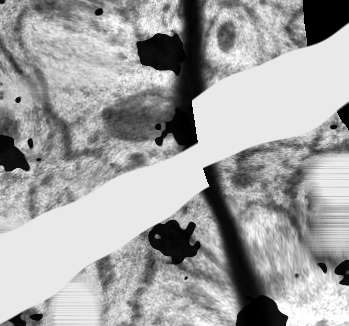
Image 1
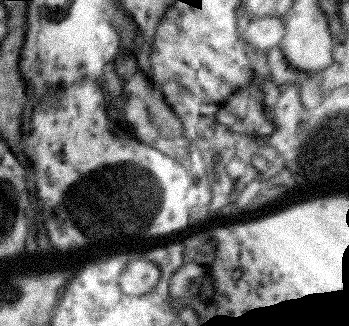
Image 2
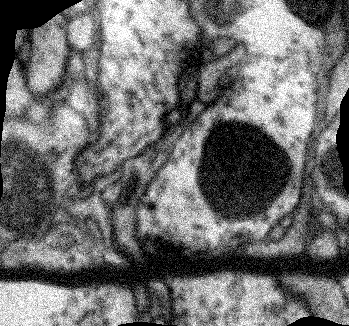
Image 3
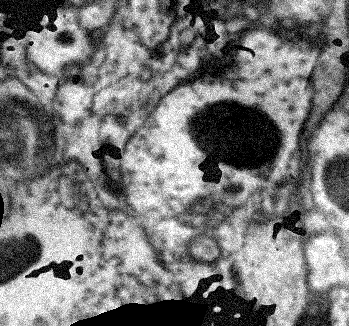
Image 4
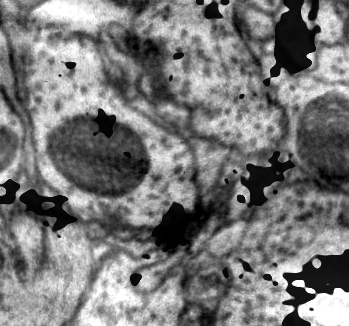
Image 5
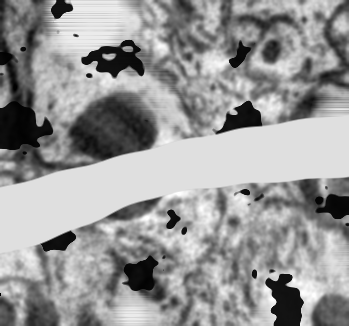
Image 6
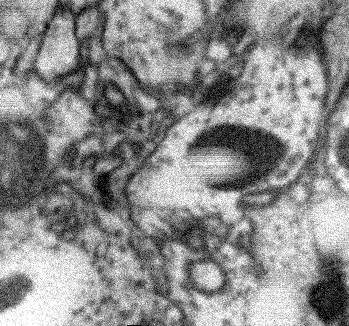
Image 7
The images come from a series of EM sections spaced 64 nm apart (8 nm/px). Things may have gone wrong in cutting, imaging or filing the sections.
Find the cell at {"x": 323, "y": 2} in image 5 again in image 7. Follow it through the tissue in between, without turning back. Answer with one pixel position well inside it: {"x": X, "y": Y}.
{"x": 13, "y": 24}

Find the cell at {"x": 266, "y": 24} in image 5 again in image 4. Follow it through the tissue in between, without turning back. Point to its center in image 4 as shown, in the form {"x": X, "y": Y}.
{"x": 96, "y": 15}

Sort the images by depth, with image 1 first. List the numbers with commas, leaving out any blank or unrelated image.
1, 6, 4, 7, 2, 3, 5

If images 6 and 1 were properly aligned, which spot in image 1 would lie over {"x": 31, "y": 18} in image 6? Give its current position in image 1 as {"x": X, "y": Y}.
{"x": 16, "y": 5}

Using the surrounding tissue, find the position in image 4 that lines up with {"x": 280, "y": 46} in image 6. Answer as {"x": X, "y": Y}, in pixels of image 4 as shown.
{"x": 56, "y": 37}

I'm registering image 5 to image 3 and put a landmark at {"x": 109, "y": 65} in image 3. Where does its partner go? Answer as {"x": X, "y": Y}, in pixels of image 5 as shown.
{"x": 237, "y": 54}

